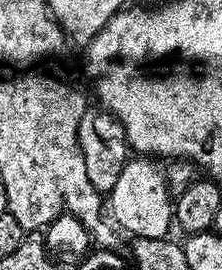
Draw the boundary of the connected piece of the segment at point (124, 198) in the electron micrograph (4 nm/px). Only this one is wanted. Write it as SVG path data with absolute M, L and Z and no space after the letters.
M137 156L126 162L123 172L119 172L115 188L107 194L108 209L109 206L113 209L112 221L133 234L134 239L166 237L170 233L169 225L172 227L175 222L175 206L165 184L162 167L157 167L153 162L156 161L145 156Z

